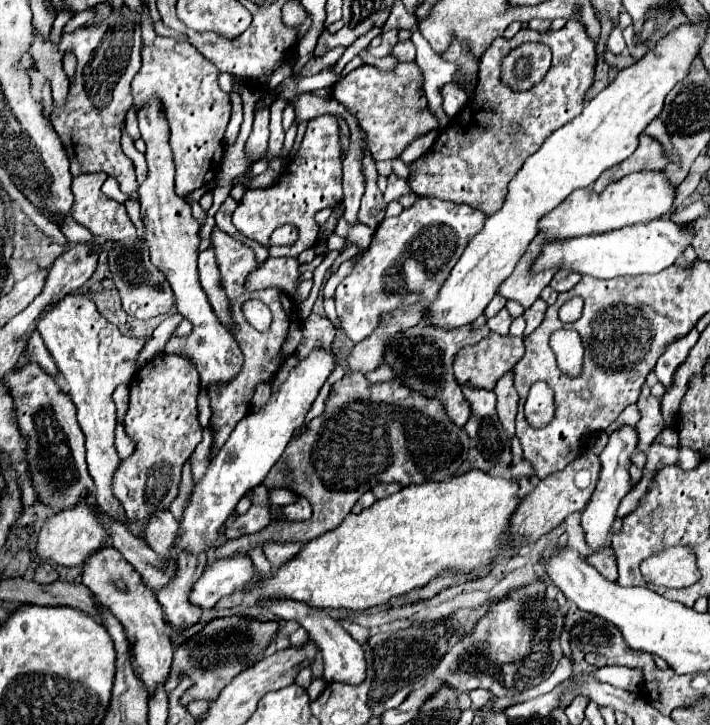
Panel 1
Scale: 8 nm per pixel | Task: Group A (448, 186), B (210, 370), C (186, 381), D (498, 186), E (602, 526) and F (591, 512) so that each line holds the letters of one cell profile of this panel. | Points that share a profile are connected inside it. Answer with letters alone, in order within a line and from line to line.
A D
B
C
E F

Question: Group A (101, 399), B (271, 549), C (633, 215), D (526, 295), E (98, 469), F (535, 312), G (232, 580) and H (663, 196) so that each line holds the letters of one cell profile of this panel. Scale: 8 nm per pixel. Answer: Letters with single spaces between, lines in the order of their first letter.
A E
B
C H
D
F
G

